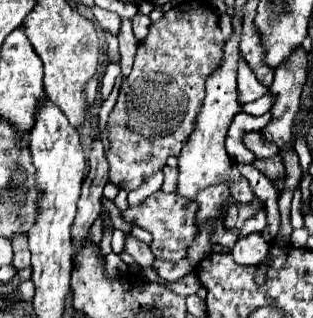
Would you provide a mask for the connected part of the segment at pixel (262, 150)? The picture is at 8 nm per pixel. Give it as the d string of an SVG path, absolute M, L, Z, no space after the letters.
M258 131L248 133L244 137L244 143L256 157L274 157L274 155L278 155L278 147L274 147L274 143L266 143L266 139L262 139L262 135Z

